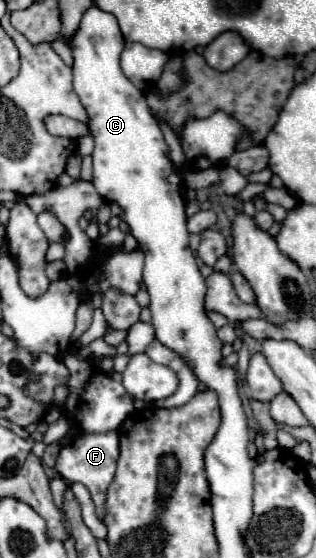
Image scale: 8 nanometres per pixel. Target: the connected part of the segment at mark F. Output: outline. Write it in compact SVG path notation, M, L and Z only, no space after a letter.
M107 432L101 436L89 436L89 434L79 434L75 436L65 448L61 448L57 462L55 462L55 472L67 480L69 484L81 482L83 486L89 488L89 494L93 498L97 516L103 520L105 518L105 502L107 502L107 488L115 478L117 470L117 458L119 458L119 434L117 432Z

